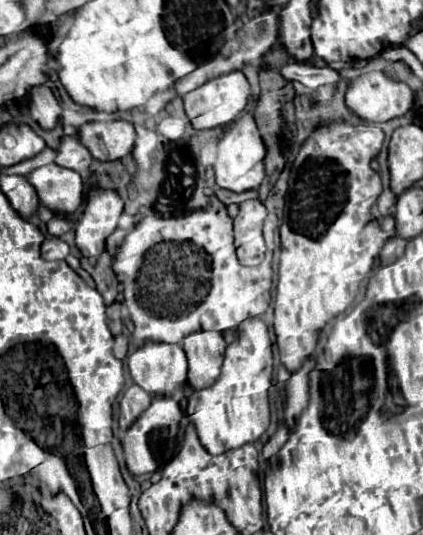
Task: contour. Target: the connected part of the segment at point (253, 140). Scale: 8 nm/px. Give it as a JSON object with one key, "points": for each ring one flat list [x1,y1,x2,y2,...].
{"points":[[243,112,233,124,229,124,219,140,217,160,215,160,215,182,217,186,231,190,231,192,247,192,257,190,265,172,263,172,263,158,265,158,265,144,257,132,257,124,251,112]]}

